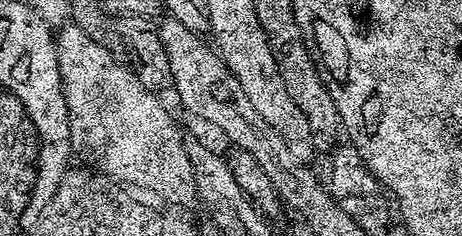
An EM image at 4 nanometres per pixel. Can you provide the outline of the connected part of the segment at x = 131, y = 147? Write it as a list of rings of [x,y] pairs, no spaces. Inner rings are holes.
[[[66,23],[60,31],[55,36],[57,61],[69,111],[69,146],[72,155],[76,159],[78,156],[82,165],[110,179],[143,186],[181,208],[196,205],[195,174],[191,170],[191,158],[187,158],[186,137],[181,136],[172,114],[157,101],[160,100],[158,93],[148,92],[134,78],[132,71],[121,65],[122,61],[118,57],[103,50],[103,46],[91,42],[91,38],[87,38],[87,34],[83,34],[83,30],[73,23]]]

